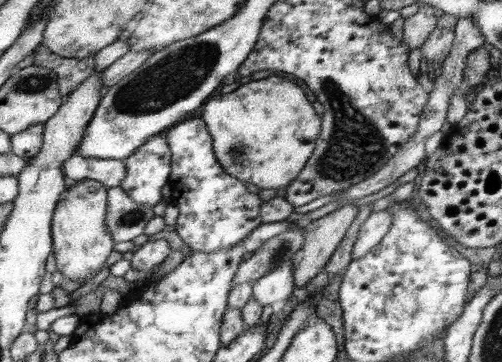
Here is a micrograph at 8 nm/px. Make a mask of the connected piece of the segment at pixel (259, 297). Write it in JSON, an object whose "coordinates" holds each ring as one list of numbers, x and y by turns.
{"coordinates":[[288,259,287,261,284,261,283,265,268,271,261,279,258,279,252,283,252,298,255,299,255,301,258,301,261,307,271,305,272,303,277,303,277,301,285,301,285,299,293,293,295,285,291,266,291,260]]}

